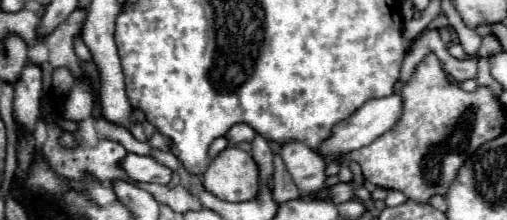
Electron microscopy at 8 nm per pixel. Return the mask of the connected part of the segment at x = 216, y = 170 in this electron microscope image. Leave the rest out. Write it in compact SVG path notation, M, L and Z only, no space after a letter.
M228 146L210 162L202 182L220 200L250 200L258 192L258 168L248 152Z

